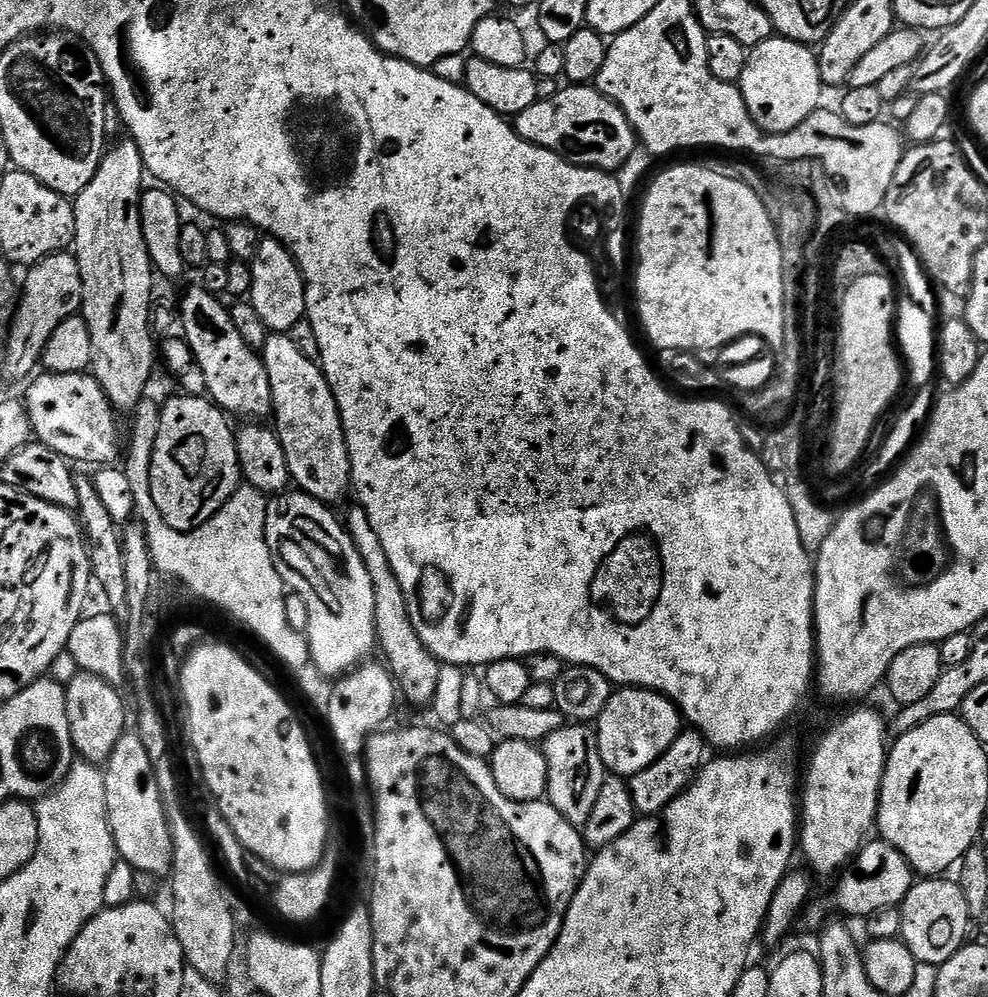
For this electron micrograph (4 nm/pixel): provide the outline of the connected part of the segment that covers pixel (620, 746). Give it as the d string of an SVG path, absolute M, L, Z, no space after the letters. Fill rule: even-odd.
M627 686L613 691L610 702L606 702L606 710L602 710L599 720L595 721L594 724L598 750L605 769L611 775L625 778L630 778L634 774L646 770L659 756L666 754L670 742L674 742L674 738L678 738L681 730L680 709L672 701L665 698L661 692L652 692L648 688L629 688Z

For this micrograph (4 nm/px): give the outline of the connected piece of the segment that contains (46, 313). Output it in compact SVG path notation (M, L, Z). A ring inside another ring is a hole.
M65 250L47 256L45 260L31 265L27 272L24 293L21 296L19 293L18 303L15 305L16 317L13 318L12 329L8 332L8 353L4 356L5 374L16 380L25 379L24 381L37 371L36 367L41 367L44 351L54 330L58 330L58 326L66 322L66 318L77 315L84 307L82 270L71 251Z

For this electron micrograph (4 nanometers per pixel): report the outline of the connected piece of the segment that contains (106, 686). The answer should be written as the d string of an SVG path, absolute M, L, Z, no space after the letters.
M77 671L73 680L67 681L66 718L70 718L70 734L75 755L81 761L103 766L108 763L114 746L126 735L128 708L120 697L121 689L89 672Z

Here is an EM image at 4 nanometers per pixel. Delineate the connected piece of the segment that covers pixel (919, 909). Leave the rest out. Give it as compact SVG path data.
M924 878L913 883L899 910L902 914L902 930L899 939L922 964L945 964L959 948L964 947L968 936L970 913L966 894L959 883L949 878Z

